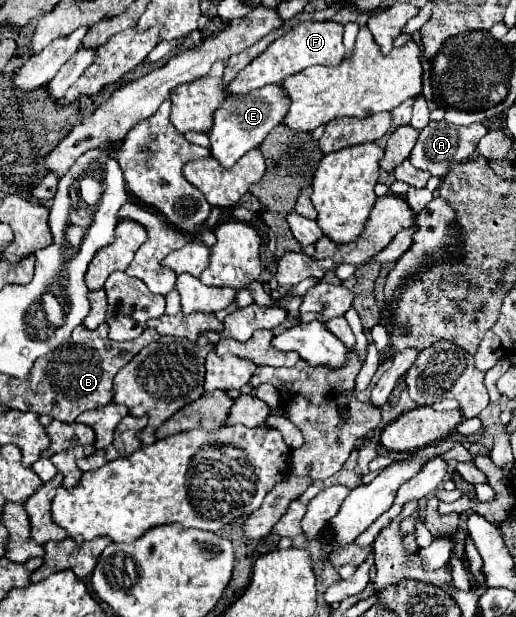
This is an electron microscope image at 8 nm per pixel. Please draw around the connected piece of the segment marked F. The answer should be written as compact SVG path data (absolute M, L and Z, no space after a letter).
M335 20L327 22L299 22L287 34L277 38L263 54L259 54L245 70L237 74L237 78L229 84L231 94L247 94L265 84L281 84L287 76L293 76L313 64L323 66L339 66L345 58L343 46L343 24Z

